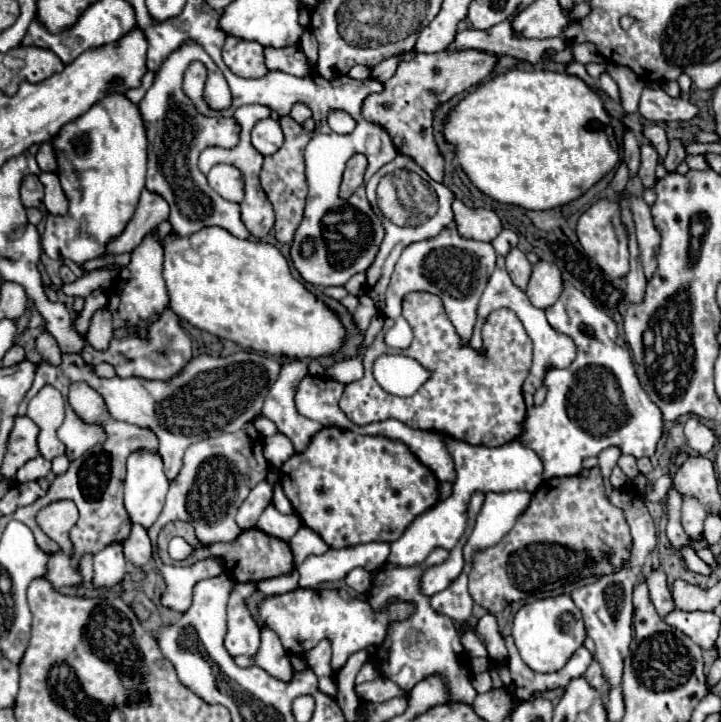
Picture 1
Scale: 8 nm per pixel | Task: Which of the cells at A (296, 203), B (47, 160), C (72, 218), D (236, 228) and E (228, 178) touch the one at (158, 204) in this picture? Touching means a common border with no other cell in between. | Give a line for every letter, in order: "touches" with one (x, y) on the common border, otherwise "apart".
A: apart
B: apart
C: touches (127, 224)
D: touches (162, 196)
E: apart

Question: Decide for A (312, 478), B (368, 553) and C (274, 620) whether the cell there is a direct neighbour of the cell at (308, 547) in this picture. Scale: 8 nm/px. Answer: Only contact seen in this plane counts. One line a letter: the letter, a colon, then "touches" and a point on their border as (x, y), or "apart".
A: touches (316, 533)
B: touches (312, 555)
C: apart

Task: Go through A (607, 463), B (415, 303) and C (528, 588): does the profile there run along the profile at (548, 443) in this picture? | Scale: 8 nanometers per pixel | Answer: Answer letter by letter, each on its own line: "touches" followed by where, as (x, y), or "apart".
A: touches (610, 447)
B: touches (522, 423)
C: touches (562, 476)

